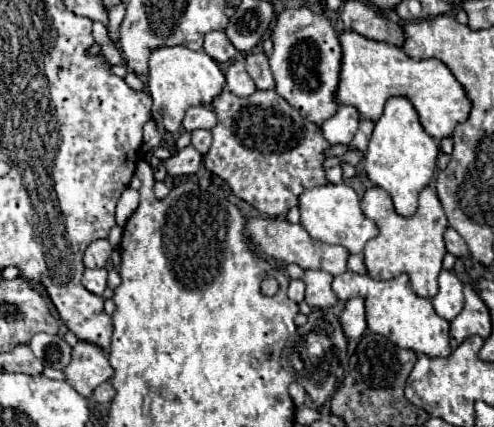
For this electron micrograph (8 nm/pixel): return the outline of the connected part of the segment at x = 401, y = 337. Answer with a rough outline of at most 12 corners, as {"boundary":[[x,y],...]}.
{"boundary":[[345,271],[343,301],[365,297],[367,327],[403,349],[449,357],[449,323],[407,275]]}

